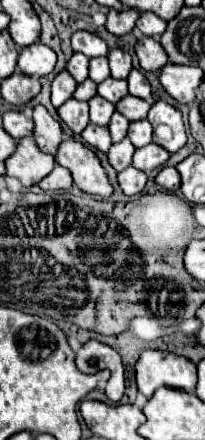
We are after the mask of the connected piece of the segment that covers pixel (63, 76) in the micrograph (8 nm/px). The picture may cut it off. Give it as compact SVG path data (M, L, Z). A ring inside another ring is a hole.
M62 70L52 82L52 104L54 104L54 108L60 108L66 100L70 100L74 90L76 90L74 78L70 76L68 70Z

